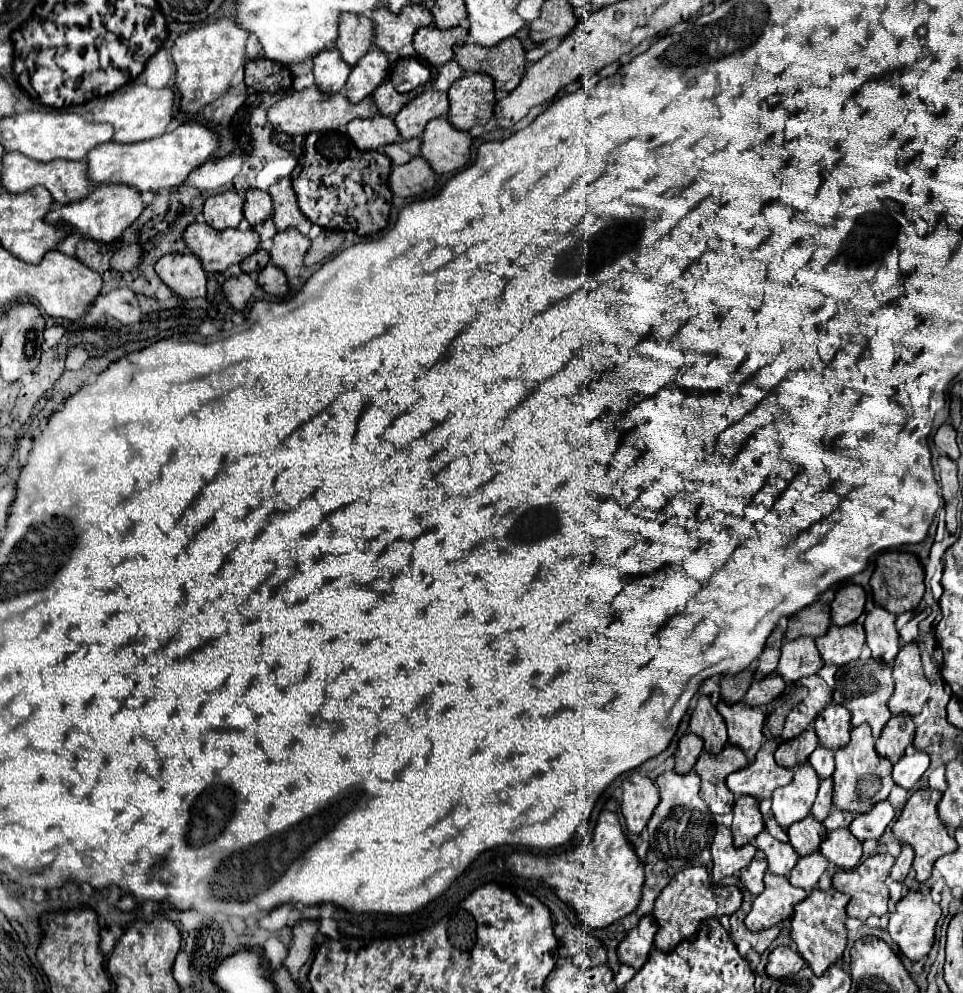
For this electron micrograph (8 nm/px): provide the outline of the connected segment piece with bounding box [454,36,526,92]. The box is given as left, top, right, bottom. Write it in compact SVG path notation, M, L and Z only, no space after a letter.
M508 36L508 40L502 40L492 48L478 44L456 46L454 58L464 70L490 74L496 90L512 92L524 76L526 54L518 36Z

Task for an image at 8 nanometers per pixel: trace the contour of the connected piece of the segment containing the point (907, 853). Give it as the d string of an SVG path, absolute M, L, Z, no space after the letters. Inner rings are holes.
M904 844L902 854L896 858L896 862L894 862L892 870L890 870L890 880L902 882L908 876L910 868L912 868L912 860L914 860L914 850L908 844Z

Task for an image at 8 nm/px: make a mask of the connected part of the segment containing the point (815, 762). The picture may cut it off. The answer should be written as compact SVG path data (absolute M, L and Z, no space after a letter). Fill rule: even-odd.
M818 746L810 758L808 758L808 764L816 770L818 778L824 780L824 778L830 778L832 772L834 772L834 752L824 748L824 746Z

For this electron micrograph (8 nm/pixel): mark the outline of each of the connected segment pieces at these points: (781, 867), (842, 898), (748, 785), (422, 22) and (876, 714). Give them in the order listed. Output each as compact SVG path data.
M766 830L756 836L754 840L756 848L762 850L766 854L766 860L768 860L768 870L772 874L778 874L778 876L788 876L790 870L796 866L798 862L798 854L794 852L794 848L790 844L784 844L784 842L778 842L776 838L772 838Z
M830 888L826 892L814 890L804 902L796 906L796 912L792 916L792 940L798 946L800 956L810 964L812 972L816 976L822 976L830 966L842 960L844 948L846 948L846 904L848 896Z
M760 750L758 754L768 754L768 760L756 758L750 766L732 772L726 778L726 786L734 796L748 794L754 796L756 800L762 800L762 798L770 798L776 788L790 784L792 770L778 766L774 754L768 750Z
M408 4L400 14L388 12L380 6L374 10L374 46L384 54L400 52L412 44L412 36L418 28L432 24L430 4Z
M856 660L836 672L836 686L834 686L834 704L842 704L852 714L852 726L868 724L872 728L872 736L878 740L884 724L890 720L888 710L888 698L892 696L894 680L892 680L892 668L888 664L876 662L876 660Z

